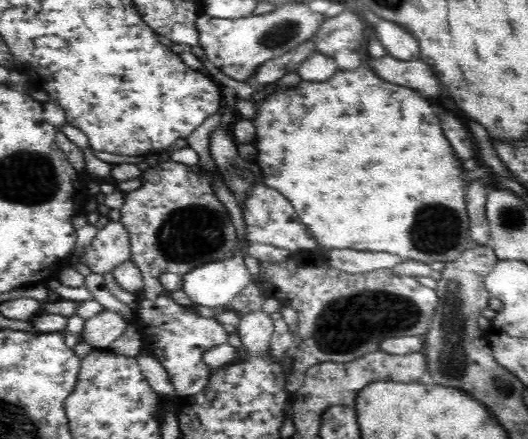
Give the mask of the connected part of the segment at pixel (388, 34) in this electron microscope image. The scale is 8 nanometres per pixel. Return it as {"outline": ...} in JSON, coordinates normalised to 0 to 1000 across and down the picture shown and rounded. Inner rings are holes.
{"outline":[[[718,43],[710,55],[714,89],[729,107],[733,123],[752,137],[794,137],[794,96],[759,59],[737,50],[737,46]]]}

